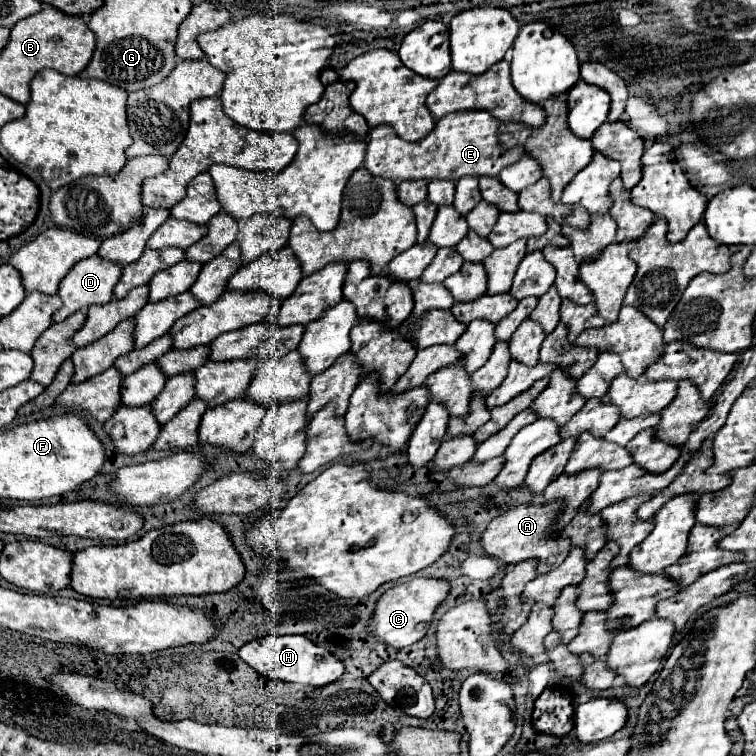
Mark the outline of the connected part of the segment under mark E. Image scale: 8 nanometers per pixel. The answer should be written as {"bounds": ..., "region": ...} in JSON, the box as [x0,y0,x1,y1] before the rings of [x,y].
{"bounds":[364,110,522,180],"region":[[[462,110],[456,114],[446,114],[438,120],[436,128],[418,142],[406,142],[388,126],[382,124],[368,134],[368,146],[364,156],[364,166],[374,176],[390,178],[390,180],[408,180],[408,178],[424,178],[424,180],[460,180],[462,176],[498,176],[498,172],[514,164],[522,152],[518,148],[506,150],[498,144],[498,124],[486,110]]]}

